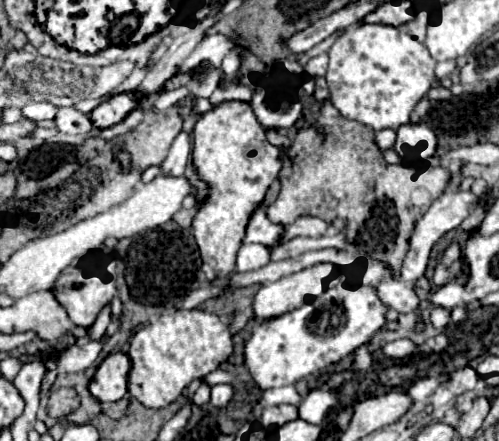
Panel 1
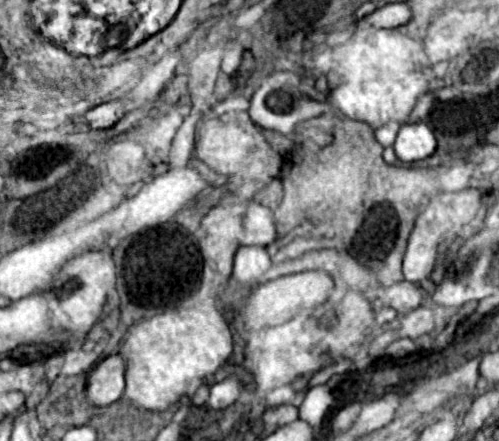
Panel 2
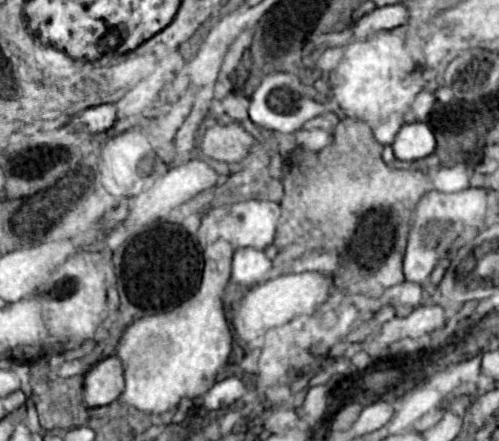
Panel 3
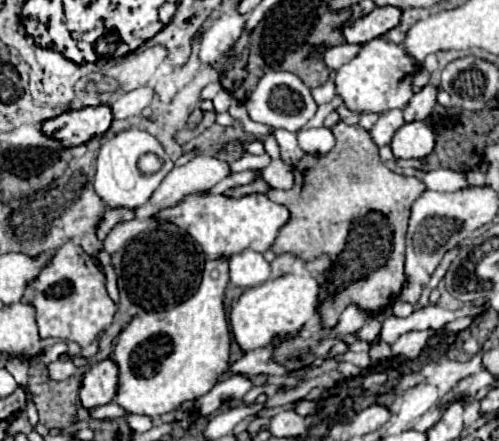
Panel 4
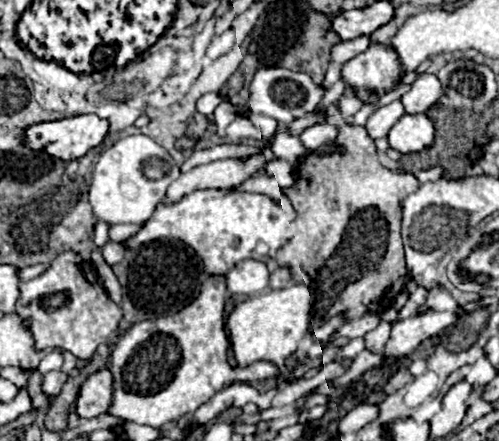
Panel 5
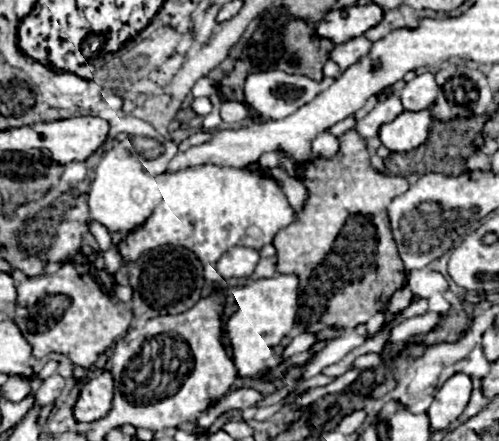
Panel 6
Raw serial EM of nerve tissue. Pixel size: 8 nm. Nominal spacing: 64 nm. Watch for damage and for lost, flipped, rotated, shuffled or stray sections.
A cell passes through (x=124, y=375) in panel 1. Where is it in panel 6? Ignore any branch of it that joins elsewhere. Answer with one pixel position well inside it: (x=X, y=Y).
(x=95, y=403)

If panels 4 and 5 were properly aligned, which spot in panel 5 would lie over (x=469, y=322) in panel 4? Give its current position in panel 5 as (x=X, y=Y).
(x=468, y=315)

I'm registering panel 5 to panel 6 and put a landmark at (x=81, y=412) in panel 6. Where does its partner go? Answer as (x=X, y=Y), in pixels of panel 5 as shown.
(x=76, y=410)

